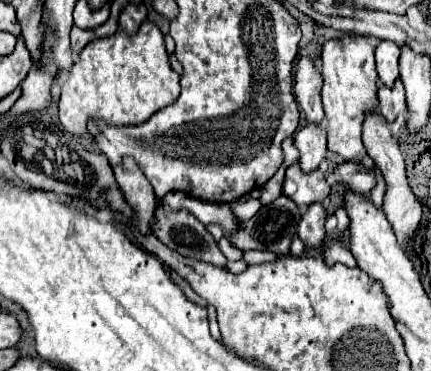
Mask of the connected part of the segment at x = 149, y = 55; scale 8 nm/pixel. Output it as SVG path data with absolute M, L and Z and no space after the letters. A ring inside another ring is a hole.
M145 21L135 35L117 31L113 37L91 41L71 67L61 85L59 121L65 131L85 137L95 145L87 123L101 119L109 125L141 125L157 111L169 107L179 97L179 75L171 69L163 33L151 21Z

